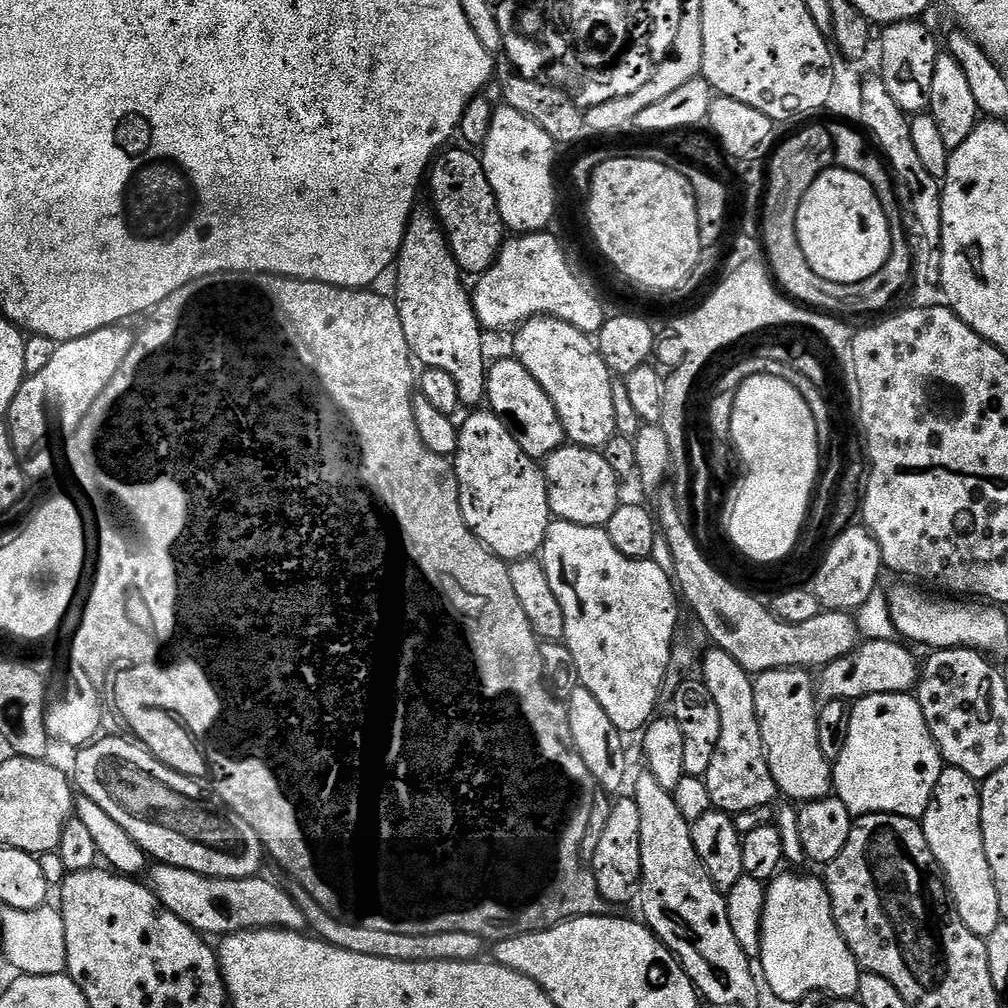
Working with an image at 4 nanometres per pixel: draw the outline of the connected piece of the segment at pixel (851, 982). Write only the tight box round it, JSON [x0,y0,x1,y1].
[758,870,862,1005]

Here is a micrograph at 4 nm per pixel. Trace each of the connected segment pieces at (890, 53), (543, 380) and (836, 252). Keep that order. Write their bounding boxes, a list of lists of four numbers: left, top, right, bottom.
[[878,18,942,117],[514,316,617,450],[796,166,892,282]]

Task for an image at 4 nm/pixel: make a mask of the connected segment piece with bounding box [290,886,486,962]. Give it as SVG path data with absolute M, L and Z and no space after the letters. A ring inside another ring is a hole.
M296 886L291 895L304 915L304 923L314 933L315 939L370 958L390 958L390 962L470 962L480 960L486 952L486 941L478 934L462 934L462 930L449 930L447 934L394 934L391 930L370 930L367 926L354 926L334 918L305 888Z

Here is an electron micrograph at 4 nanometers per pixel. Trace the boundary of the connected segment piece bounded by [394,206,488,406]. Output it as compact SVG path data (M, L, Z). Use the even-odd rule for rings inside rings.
M417 206L412 209L412 218L408 229L404 232L400 253L396 255L395 272L396 292L394 291L394 299L396 309L400 312L402 330L406 334L408 349L411 350L413 357L419 363L421 360L421 365L424 368L446 370L446 374L450 374L450 378L454 378L454 382L458 385L461 405L483 405L488 390L488 368L482 356L482 338L485 330L481 327L476 316L469 285L464 285L465 277L462 275L460 267L456 265L456 259L448 245L444 226L431 207Z

